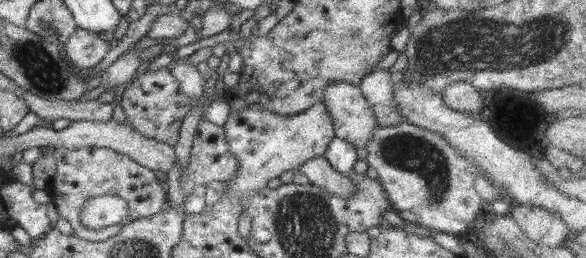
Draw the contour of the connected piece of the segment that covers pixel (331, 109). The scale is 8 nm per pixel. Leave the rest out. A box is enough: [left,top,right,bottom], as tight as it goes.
[322,82,376,148]

